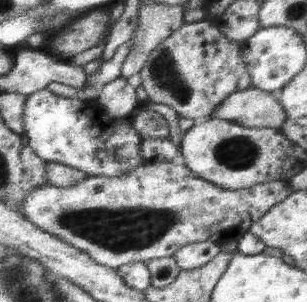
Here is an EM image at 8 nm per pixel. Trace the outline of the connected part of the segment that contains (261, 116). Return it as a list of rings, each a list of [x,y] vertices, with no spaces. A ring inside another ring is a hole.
[[[255,87],[229,95],[208,118],[215,117],[233,120],[245,127],[277,128],[287,120],[285,108],[279,103],[279,92]]]

